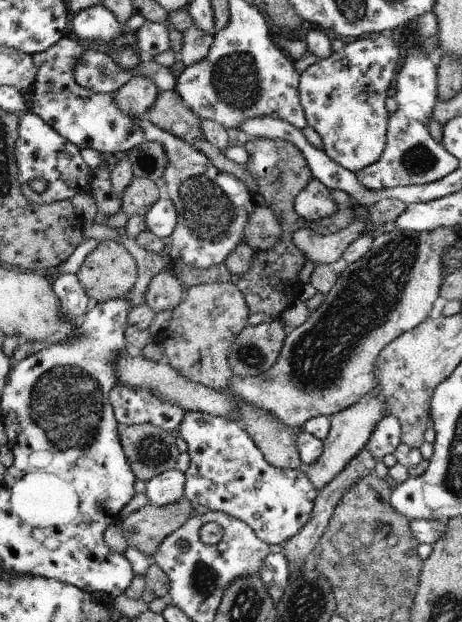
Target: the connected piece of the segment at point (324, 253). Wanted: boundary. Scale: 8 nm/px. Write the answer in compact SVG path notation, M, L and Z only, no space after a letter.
M354 219L346 229L330 236L311 236L310 230L303 228L294 234L294 242L303 252L306 261L312 262L314 267L318 264L331 264L341 258L349 243L364 234L365 225L365 222Z

